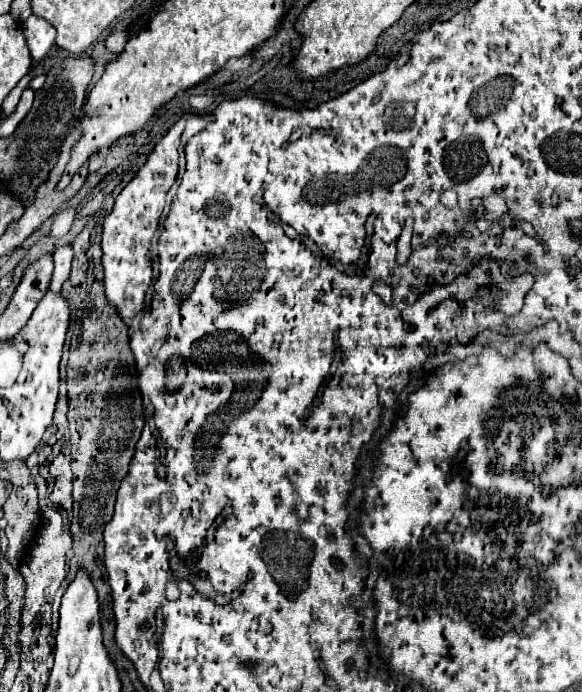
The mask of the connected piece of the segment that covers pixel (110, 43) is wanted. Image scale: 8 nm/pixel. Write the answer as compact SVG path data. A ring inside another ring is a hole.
M113 32L107 36L105 40L105 46L109 52L113 54L121 54L123 48L125 48L125 42L127 42L127 32Z

